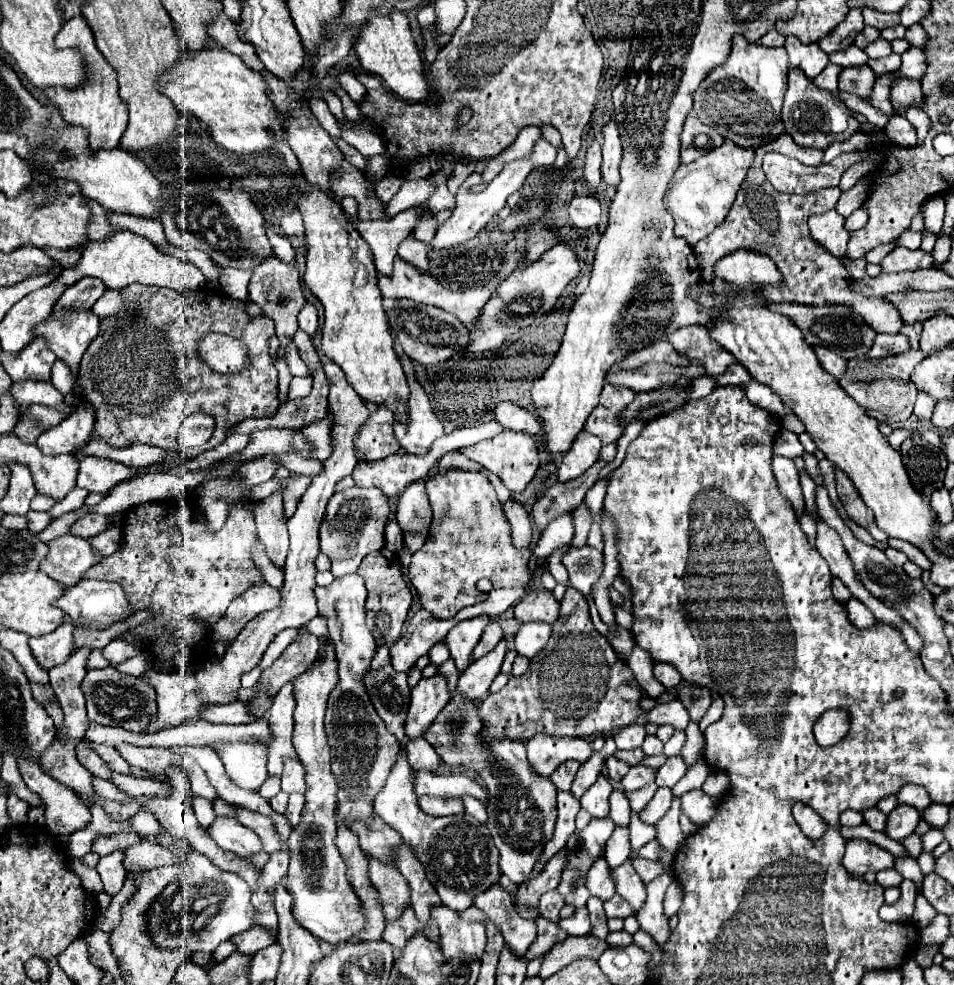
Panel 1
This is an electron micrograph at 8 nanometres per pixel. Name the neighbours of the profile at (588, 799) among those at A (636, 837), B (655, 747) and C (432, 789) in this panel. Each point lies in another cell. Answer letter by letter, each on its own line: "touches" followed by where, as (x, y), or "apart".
A: apart
B: apart
C: apart

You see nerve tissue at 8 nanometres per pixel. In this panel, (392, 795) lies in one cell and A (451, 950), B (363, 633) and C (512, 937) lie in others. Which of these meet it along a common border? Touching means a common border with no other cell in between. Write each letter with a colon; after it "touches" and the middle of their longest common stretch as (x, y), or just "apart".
A: touches (449, 907)
B: touches (385, 781)
C: touches (483, 892)

